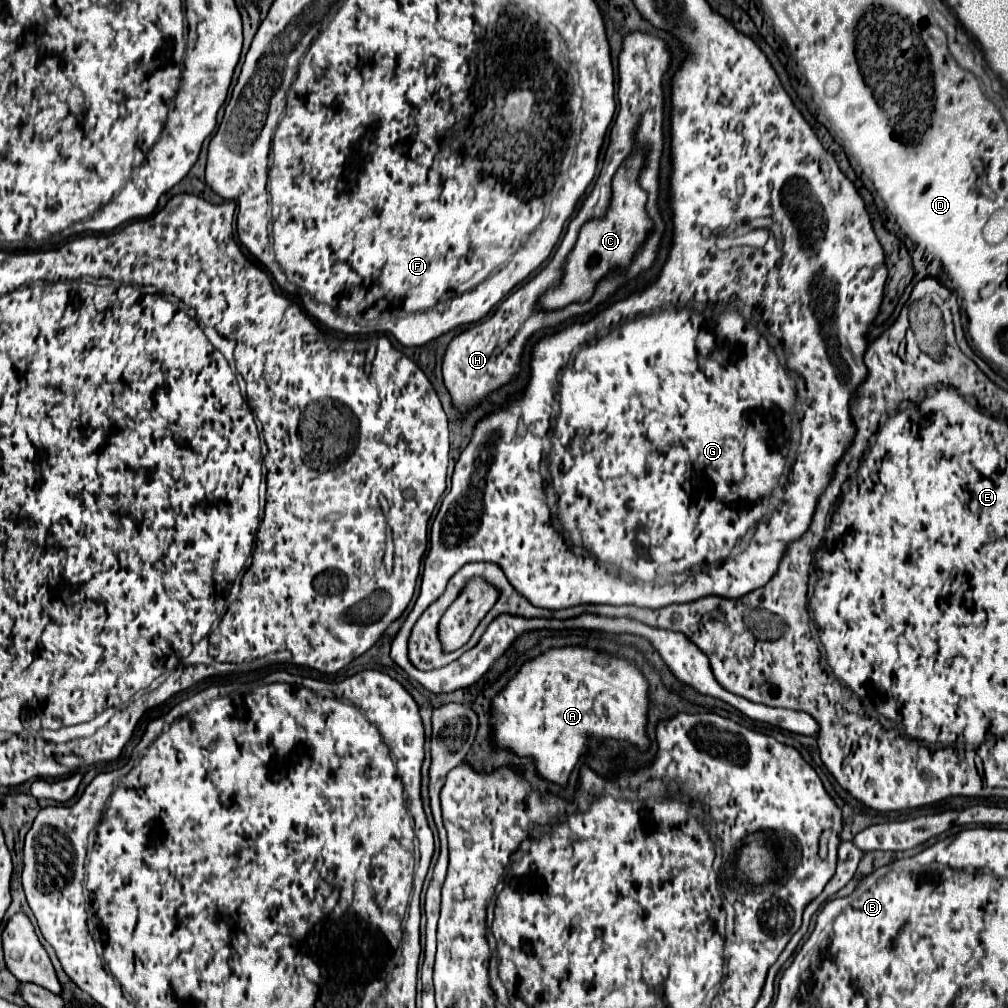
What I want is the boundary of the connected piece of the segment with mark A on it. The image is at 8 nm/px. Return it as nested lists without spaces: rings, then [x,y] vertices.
[[[580,646],[556,648],[534,658],[532,662],[526,662],[520,672],[492,700],[494,742],[502,748],[512,748],[514,752],[518,752],[518,756],[532,756],[542,778],[564,786],[580,754],[584,752],[586,734],[598,740],[618,738],[629,744],[636,744],[640,750],[646,750],[648,736],[644,706],[648,706],[648,682],[634,662],[618,656],[594,654],[588,648]]]

